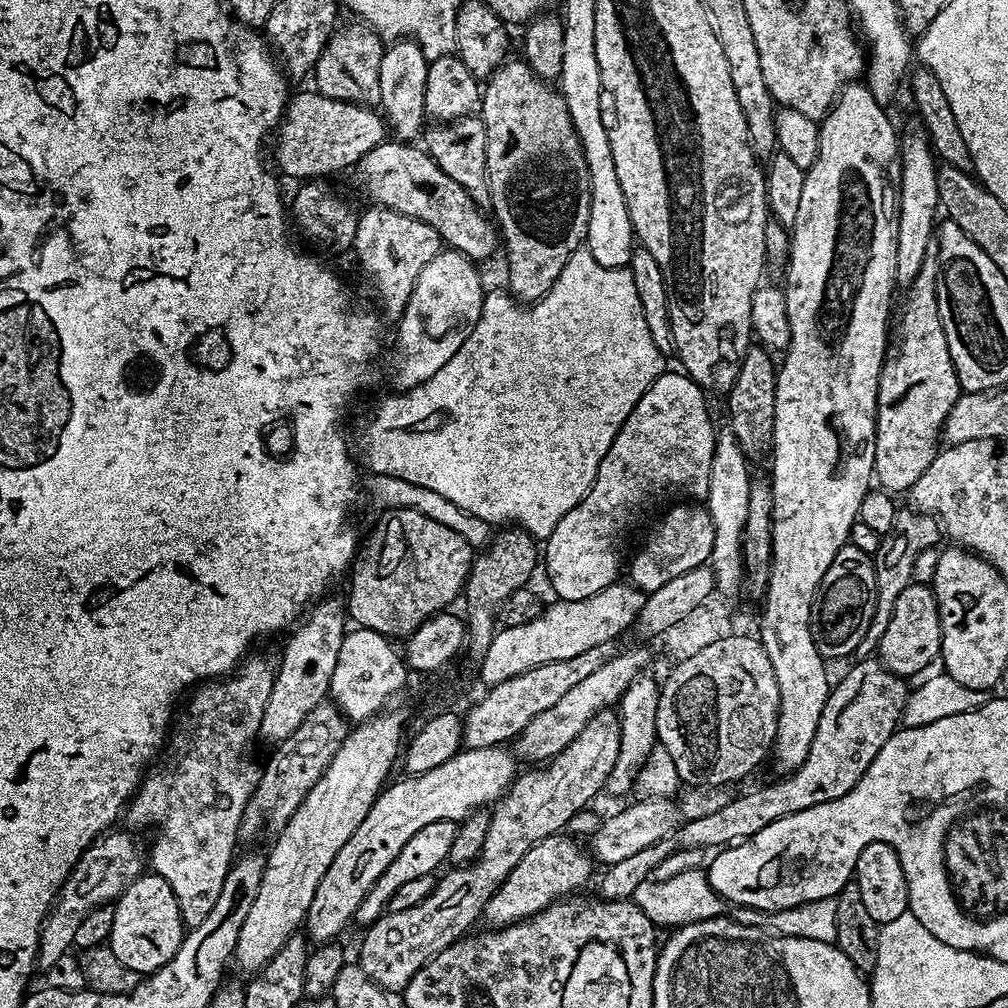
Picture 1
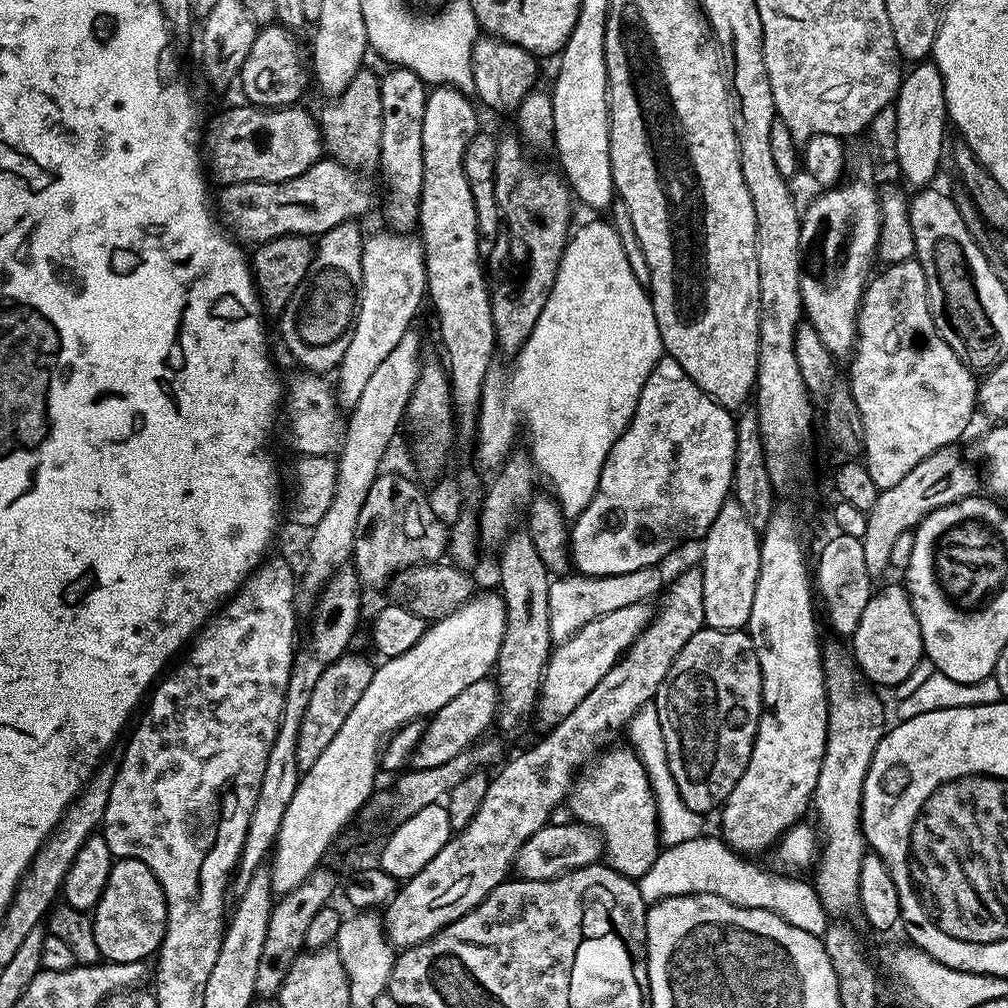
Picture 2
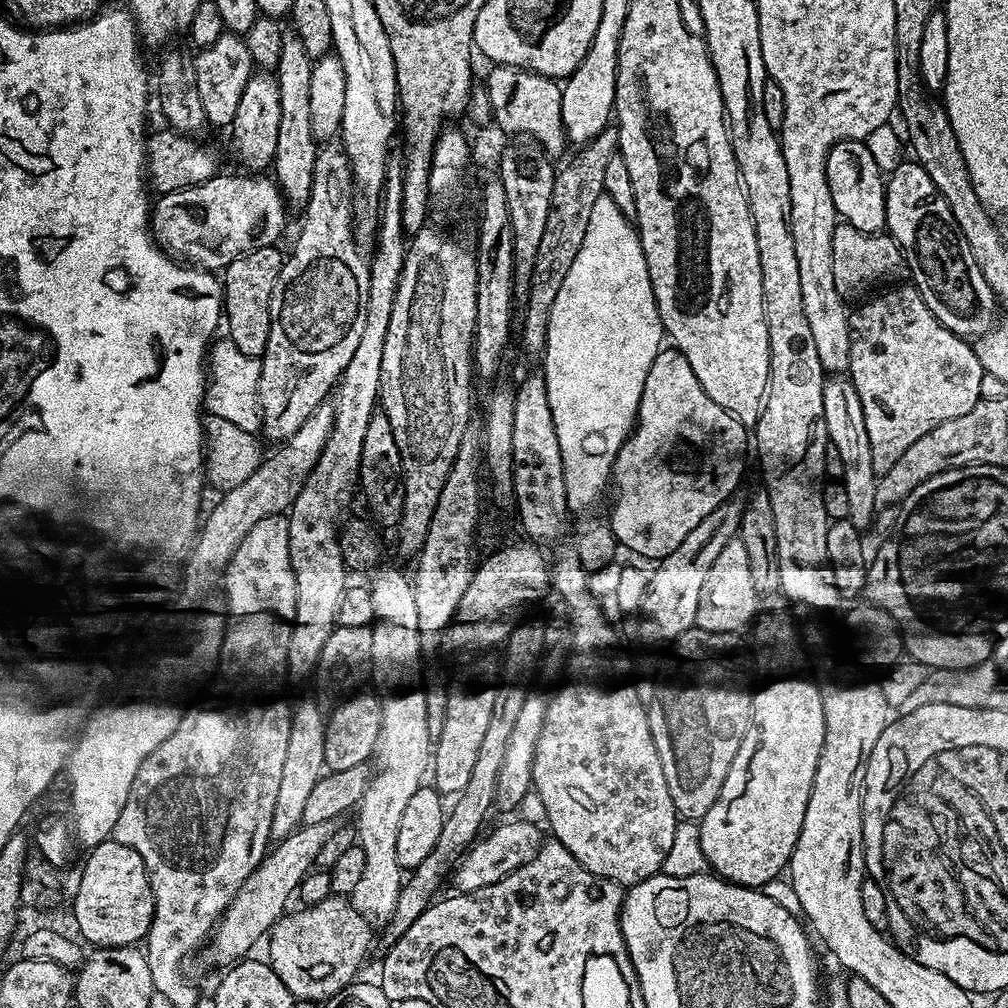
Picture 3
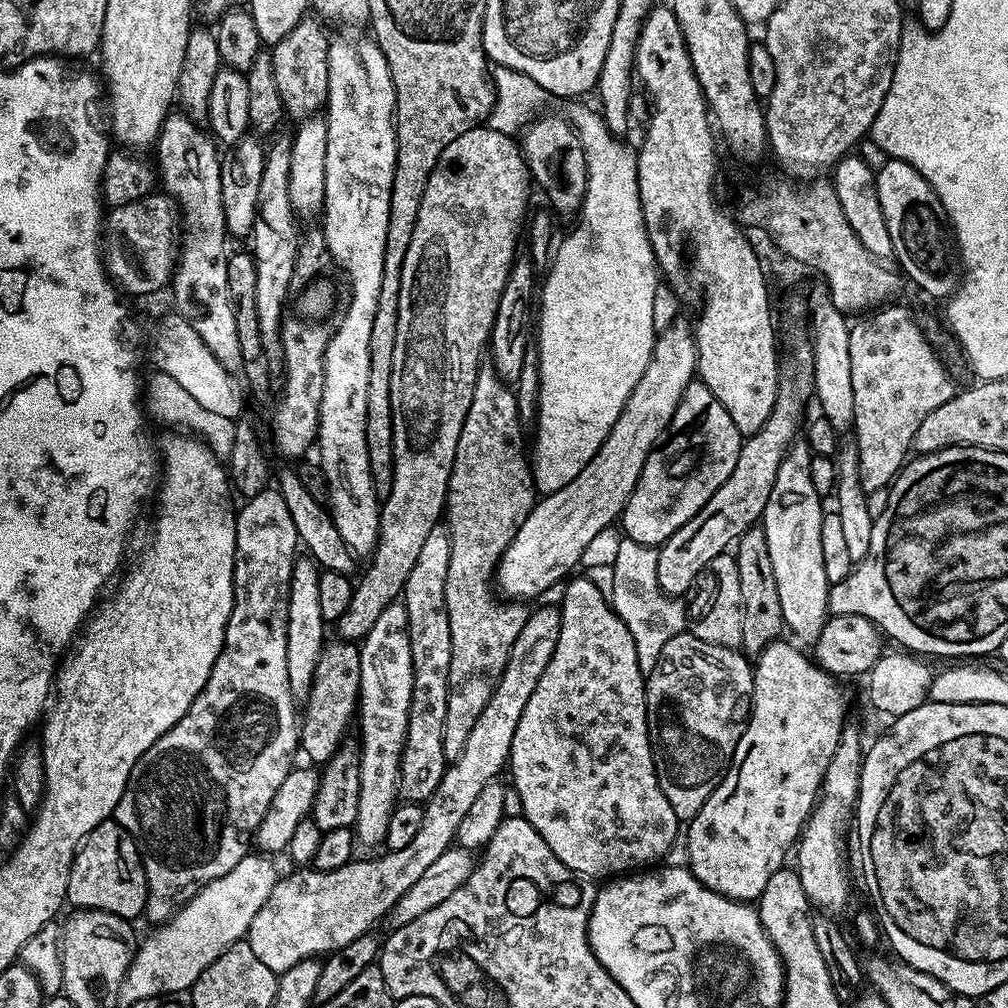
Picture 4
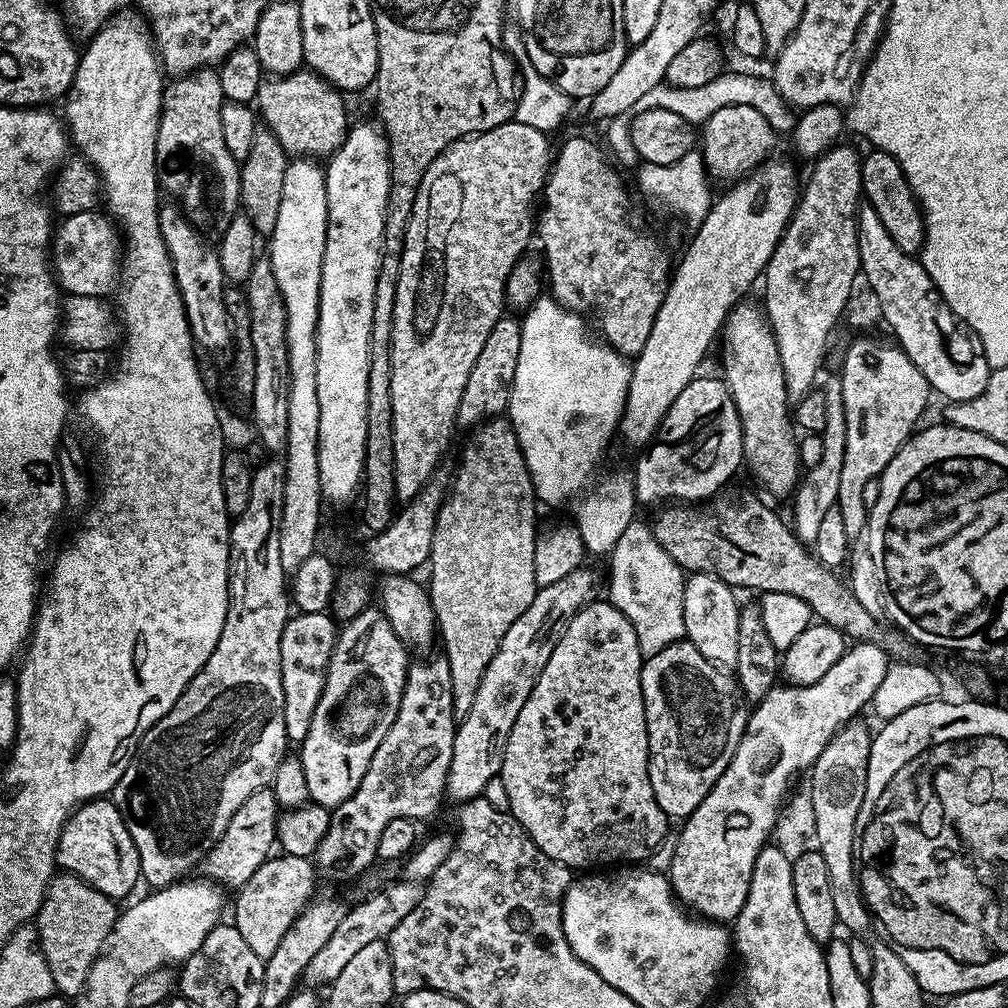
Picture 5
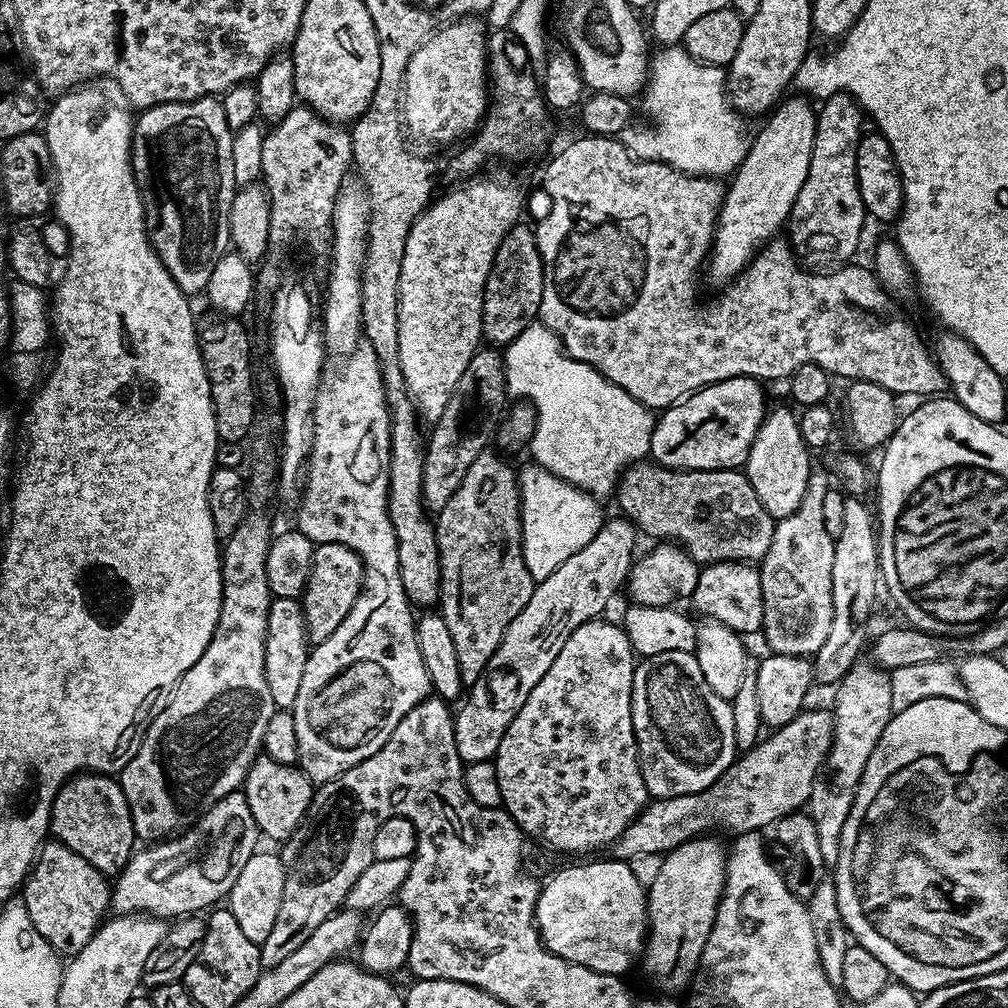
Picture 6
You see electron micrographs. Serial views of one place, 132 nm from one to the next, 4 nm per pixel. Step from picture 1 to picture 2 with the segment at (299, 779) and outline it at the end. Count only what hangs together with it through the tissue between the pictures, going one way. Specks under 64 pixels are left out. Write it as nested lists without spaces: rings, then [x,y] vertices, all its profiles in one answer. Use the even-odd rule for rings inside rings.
[[[342,655],[330,666],[326,666],[326,670],[322,670],[322,678],[318,678],[314,691],[310,693],[310,703],[306,706],[306,714],[302,714],[302,726],[298,730],[296,758],[298,766],[302,770],[306,770],[310,766],[314,766],[314,762],[318,762],[322,750],[326,750],[326,746],[330,746],[334,734],[338,734],[342,722],[346,722],[350,710],[354,710],[358,698],[362,698],[362,690],[366,690],[366,686],[370,686],[370,678],[374,671],[373,661],[352,655]]]

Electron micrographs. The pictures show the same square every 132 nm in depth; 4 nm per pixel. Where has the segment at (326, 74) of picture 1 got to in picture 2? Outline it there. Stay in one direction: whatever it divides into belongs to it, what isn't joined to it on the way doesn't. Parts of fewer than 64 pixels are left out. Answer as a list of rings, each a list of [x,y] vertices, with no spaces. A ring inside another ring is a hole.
[[[361,70],[350,78],[350,84],[342,94],[331,97],[321,112],[318,112],[320,137],[324,140],[325,153],[337,163],[353,170],[375,169],[380,163],[382,146],[382,94],[380,76]]]

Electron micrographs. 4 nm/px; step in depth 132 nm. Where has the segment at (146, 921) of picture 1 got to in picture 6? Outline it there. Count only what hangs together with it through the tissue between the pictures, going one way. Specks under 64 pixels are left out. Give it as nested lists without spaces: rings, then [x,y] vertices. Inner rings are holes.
[[[98,772],[77,774],[64,781],[52,803],[50,832],[59,843],[74,850],[74,854],[82,854],[90,866],[109,878],[123,868],[134,851],[132,843],[138,840],[119,779]]]

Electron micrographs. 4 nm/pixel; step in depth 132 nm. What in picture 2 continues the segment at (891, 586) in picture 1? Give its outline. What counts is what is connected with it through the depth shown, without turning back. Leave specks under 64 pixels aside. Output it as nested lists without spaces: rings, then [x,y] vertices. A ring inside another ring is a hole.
[[[953,446],[930,454],[918,466],[914,466],[914,470],[910,470],[910,474],[906,474],[898,486],[890,486],[881,491],[878,502],[868,512],[863,539],[866,570],[873,578],[880,578],[887,570],[888,563],[896,552],[896,543],[916,529],[935,508],[952,504],[961,496],[970,496],[977,491],[976,476],[964,465],[958,449],[959,447]]]

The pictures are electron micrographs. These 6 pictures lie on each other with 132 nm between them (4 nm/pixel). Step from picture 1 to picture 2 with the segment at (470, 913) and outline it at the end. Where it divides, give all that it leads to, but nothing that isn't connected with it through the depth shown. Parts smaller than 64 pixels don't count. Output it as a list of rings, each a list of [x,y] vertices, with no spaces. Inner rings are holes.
[[[702,571],[682,573],[672,585],[667,585],[663,598],[660,608],[658,604],[655,609],[648,629],[628,648],[620,663],[608,671],[606,678],[602,678],[602,682],[598,682],[598,686],[594,686],[594,690],[590,690],[590,694],[586,694],[586,698],[582,698],[582,702],[578,702],[578,706],[574,706],[570,714],[566,714],[555,724],[549,731],[552,733],[545,740],[518,753],[508,765],[505,763],[499,769],[501,772],[497,776],[493,775],[489,779],[486,798],[482,798],[482,806],[478,806],[478,814],[474,814],[470,826],[455,833],[446,842],[446,846],[442,846],[442,850],[438,850],[438,854],[434,854],[434,858],[430,858],[430,862],[426,862],[426,866],[418,870],[418,874],[399,885],[396,897],[388,901],[382,912],[384,933],[388,935],[388,943],[393,949],[413,948],[426,942],[431,936],[438,934],[438,930],[450,926],[450,922],[470,914],[470,910],[482,903],[490,890],[509,879],[518,850],[531,836],[538,834],[538,830],[545,828],[553,819],[552,811],[567,801],[568,794],[572,791],[572,781],[576,779],[580,769],[611,741],[608,739],[619,728],[620,731],[627,729],[642,705],[653,703],[656,692],[662,686],[674,658],[678,658],[682,646],[686,646],[686,642],[690,642],[690,638],[694,638],[694,634],[705,627]]]

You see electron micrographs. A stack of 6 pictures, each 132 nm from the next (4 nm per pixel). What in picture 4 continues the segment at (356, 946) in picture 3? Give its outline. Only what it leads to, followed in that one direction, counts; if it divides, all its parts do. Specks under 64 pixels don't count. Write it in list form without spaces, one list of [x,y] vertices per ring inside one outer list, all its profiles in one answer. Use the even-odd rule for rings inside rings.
[[[540,606],[535,610],[529,611],[528,621],[526,626],[522,626],[522,634],[518,634],[518,638],[514,638],[514,646],[510,650],[510,658],[506,662],[506,670],[502,674],[502,678],[496,683],[494,694],[490,694],[490,702],[486,702],[486,710],[482,710],[482,715],[478,717],[478,722],[474,722],[474,731],[470,733],[470,738],[466,738],[466,746],[462,750],[460,757],[456,761],[449,763],[444,769],[442,778],[438,782],[438,786],[432,791],[431,796],[428,797],[426,803],[423,805],[424,817],[422,818],[422,830],[418,830],[418,834],[414,834],[413,841],[410,846],[402,846],[402,850],[394,850],[393,852],[385,851],[384,856],[380,856],[377,860],[360,860],[354,858],[346,866],[342,866],[338,870],[326,870],[321,872],[319,870],[292,870],[288,877],[277,879],[274,890],[270,890],[270,898],[266,898],[266,902],[262,902],[262,910],[258,910],[258,914],[254,914],[254,922],[250,922],[248,927],[248,934],[246,943],[250,946],[250,950],[254,950],[254,955],[265,964],[270,966],[270,970],[274,973],[282,973],[290,970],[290,966],[298,966],[298,962],[303,960],[310,960],[313,958],[323,957],[329,952],[337,952],[342,946],[350,946],[350,942],[354,942],[354,938],[371,933],[372,928],[384,915],[391,913],[395,909],[396,904],[402,898],[402,894],[406,894],[406,890],[410,890],[410,886],[414,886],[414,882],[418,882],[418,878],[422,878],[422,874],[426,874],[426,870],[430,870],[430,865],[437,858],[442,858],[442,854],[447,848],[453,847],[456,839],[456,831],[458,830],[458,822],[462,822],[462,818],[466,818],[470,806],[474,806],[474,798],[478,798],[478,793],[482,791],[482,786],[486,786],[491,780],[497,779],[501,774],[500,771],[505,771],[508,764],[508,755],[512,749],[514,742],[514,730],[518,730],[518,718],[522,718],[522,710],[526,710],[526,702],[530,702],[530,694],[534,694],[534,686],[538,686],[538,678],[542,678],[542,670],[546,670],[546,666],[550,662],[550,658],[554,654],[554,646],[558,646],[558,634],[560,633],[560,610],[556,606]]]

